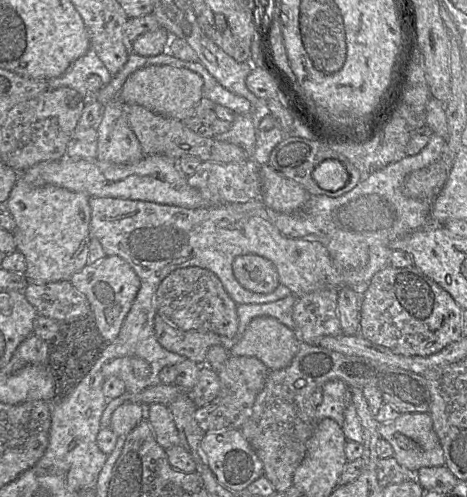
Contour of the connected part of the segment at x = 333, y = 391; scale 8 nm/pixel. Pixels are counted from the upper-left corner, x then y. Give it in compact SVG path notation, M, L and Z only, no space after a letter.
M341 380L329 381L323 385L323 402L316 408L318 420L333 419L341 428L344 411L349 400L349 387Z

